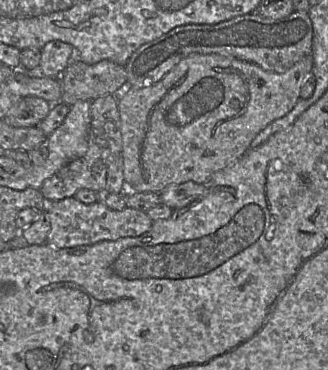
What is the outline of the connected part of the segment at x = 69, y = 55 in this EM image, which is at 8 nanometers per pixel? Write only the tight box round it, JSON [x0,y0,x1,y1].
[36,41,78,78]

